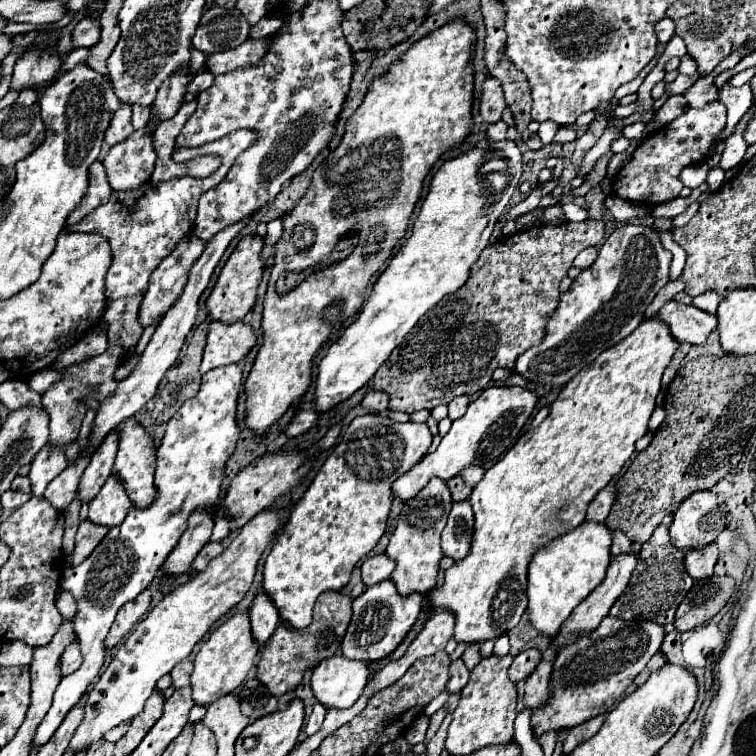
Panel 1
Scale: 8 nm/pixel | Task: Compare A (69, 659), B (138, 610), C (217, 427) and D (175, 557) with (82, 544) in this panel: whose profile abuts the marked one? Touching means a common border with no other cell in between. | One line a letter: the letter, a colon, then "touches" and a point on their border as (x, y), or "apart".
A: apart
B: apart
C: touches (89, 553)
D: apart

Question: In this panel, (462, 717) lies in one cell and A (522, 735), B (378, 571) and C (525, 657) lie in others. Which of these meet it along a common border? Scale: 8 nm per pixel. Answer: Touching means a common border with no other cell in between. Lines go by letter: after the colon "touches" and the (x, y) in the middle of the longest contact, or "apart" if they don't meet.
A: touches (513, 726)
B: apart
C: touches (508, 670)

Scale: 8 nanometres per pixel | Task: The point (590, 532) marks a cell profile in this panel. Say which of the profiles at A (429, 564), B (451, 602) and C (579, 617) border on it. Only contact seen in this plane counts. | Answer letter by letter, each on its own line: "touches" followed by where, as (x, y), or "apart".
A: apart
B: touches (532, 558)
C: touches (584, 598)

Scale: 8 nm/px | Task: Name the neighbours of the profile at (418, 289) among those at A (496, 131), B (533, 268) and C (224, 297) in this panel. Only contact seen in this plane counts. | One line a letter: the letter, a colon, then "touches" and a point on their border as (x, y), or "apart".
A: touches (498, 140)
B: touches (430, 310)
C: apart

